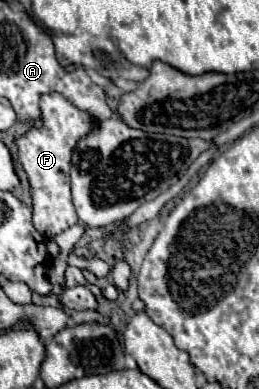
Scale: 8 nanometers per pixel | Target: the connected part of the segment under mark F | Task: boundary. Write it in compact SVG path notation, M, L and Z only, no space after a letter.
M49 93L41 97L41 115L43 127L31 127L25 135L17 139L19 159L23 169L29 175L31 189L33 189L33 225L35 229L51 239L57 233L63 233L67 227L79 223L75 207L71 203L69 187L69 165L71 153L77 141L93 129L93 117L85 111L71 105L59 93Z

